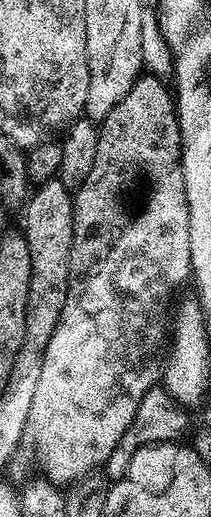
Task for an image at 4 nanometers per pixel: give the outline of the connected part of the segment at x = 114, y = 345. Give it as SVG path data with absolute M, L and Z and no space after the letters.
M141 74L136 79L132 88L122 101L118 101L118 105L114 105L114 109L110 109L110 113L103 116L102 122L99 124L99 135L97 137L97 153L94 158L94 167L88 176L75 188L74 198L72 200L72 208L74 209L74 237L72 238L72 248L70 249L70 281L66 289L66 305L62 305L62 317L58 317L58 329L54 329L54 337L50 337L50 345L46 345L46 357L42 357L42 374L38 380L38 385L34 392L34 402L30 405L30 417L28 418L27 434L36 438L36 451L40 454L40 463L46 467L47 478L51 479L57 485L68 485L73 481L89 474L92 470L100 469L107 464L110 453L114 453L114 449L118 445L118 441L122 441L122 433L126 433L126 429L130 429L130 421L134 421L134 413L138 413L138 405L142 402L142 397L146 397L146 393L152 387L157 386L163 380L164 370L166 368L166 352L170 347L170 319L168 323L168 314L172 311L172 291L176 291L184 282L189 282L192 273L192 250L190 249L190 209L186 201L186 181L184 180L184 170L182 169L182 161L180 160L180 126L178 125L178 117L176 116L176 100L173 92L159 79L156 75Z

